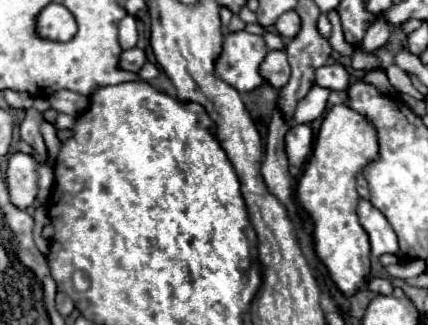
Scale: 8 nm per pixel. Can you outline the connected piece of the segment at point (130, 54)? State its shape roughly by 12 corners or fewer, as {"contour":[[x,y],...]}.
{"contour":[[139,47],[127,49],[121,55],[121,67],[135,73],[147,61]]}

